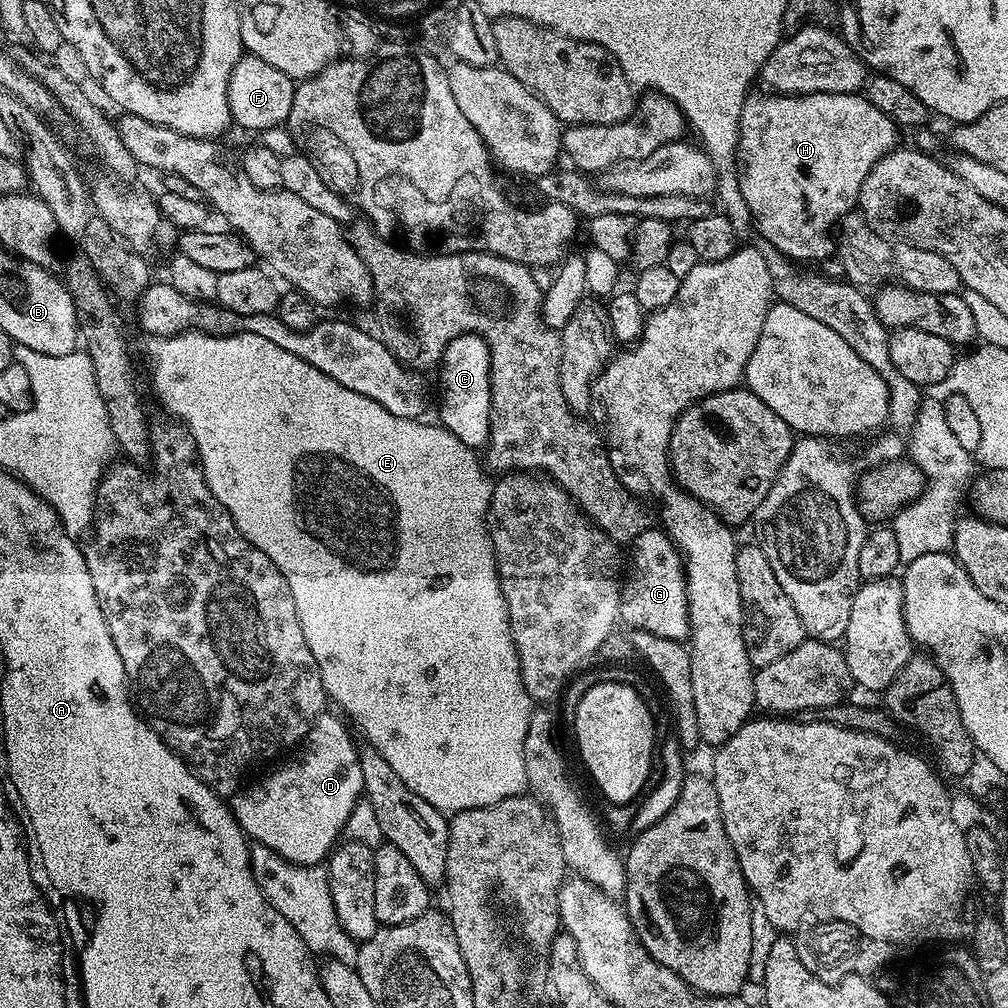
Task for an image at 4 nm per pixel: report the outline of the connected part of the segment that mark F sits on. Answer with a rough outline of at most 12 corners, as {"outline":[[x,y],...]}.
{"outline":[[245,54],[228,83],[235,127],[287,121],[296,84]]}

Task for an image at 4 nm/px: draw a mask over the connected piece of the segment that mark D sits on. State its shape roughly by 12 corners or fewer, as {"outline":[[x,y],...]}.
{"outline":[[322,714],[289,764],[230,797],[249,841],[323,865],[364,791]]}

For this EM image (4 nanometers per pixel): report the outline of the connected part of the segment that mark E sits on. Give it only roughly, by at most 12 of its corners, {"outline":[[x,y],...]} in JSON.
{"outline":[[249,332],[152,388],[294,594],[327,699],[439,812],[534,701],[439,423]]}

